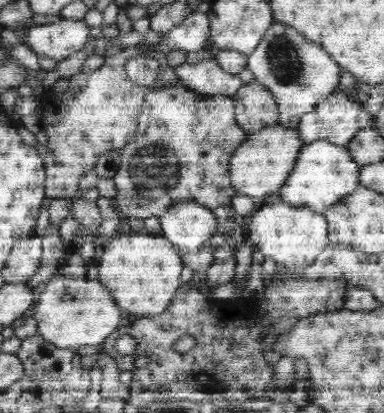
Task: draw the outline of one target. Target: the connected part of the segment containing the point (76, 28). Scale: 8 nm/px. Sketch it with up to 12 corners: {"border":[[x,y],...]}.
{"border":[[85,21],[31,27],[22,44],[58,63],[90,39]]}

